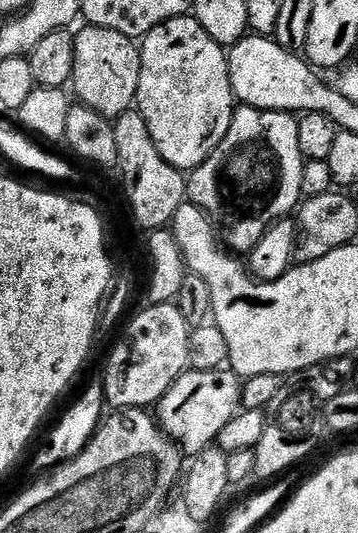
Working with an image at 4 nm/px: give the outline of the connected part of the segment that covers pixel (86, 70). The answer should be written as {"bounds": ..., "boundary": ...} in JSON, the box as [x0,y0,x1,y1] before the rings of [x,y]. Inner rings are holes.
{"bounds":[73,26,141,116],"boundary":[[[87,26],[75,34],[75,73],[73,83],[84,105],[91,106],[104,116],[118,116],[136,101],[141,76],[140,47],[123,30],[115,26]]]}

